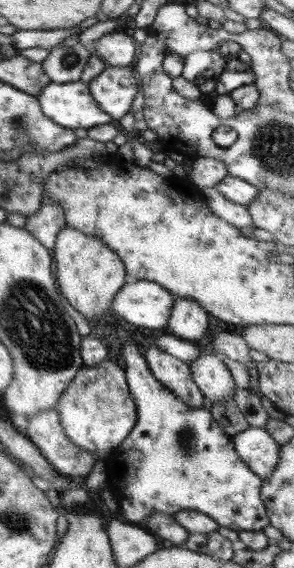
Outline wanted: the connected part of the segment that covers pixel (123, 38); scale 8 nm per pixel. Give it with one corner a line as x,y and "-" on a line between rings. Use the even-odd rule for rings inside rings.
121,30
104,34
94,43
93,53
102,59
106,66
133,66
138,47
135,40
125,35

